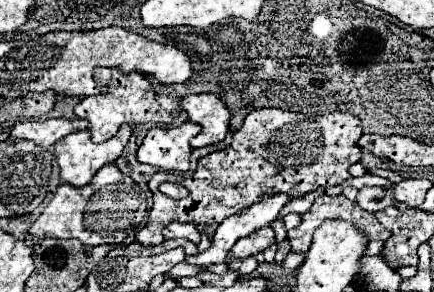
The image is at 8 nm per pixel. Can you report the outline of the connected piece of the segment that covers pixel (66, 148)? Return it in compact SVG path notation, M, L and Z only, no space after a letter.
M123 124L123 126L119 128L119 132L117 132L111 140L107 140L107 142L103 142L103 144L91 142L91 136L89 136L87 130L85 130L85 132L71 132L69 136L65 136L63 140L59 140L59 142L55 144L55 156L57 156L59 168L61 168L61 180L67 182L67 184L73 184L73 186L77 186L77 188L89 184L91 178L95 176L95 172L97 172L99 168L103 168L105 164L115 162L115 160L121 156L125 144L129 142L129 136L131 136L131 126L129 126L129 124Z

